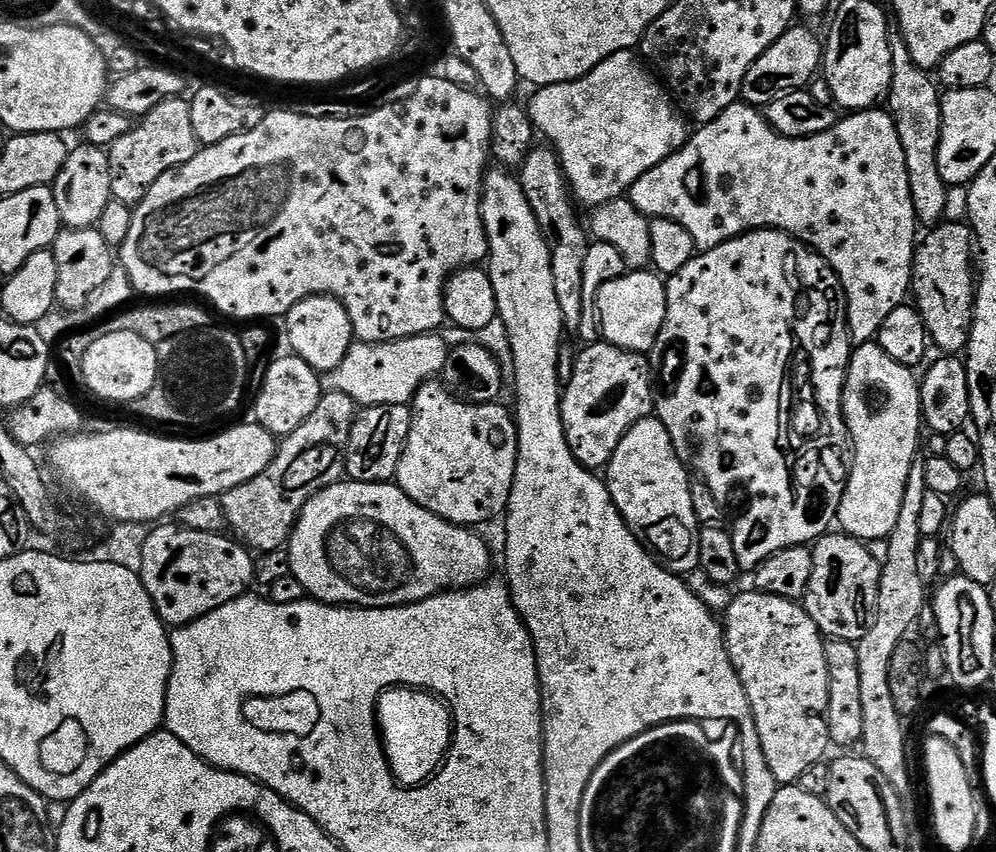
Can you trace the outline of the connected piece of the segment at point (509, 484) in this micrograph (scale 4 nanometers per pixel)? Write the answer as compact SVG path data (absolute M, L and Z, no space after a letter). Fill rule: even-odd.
M439 379L430 380L414 394L411 402L412 417L410 418L410 434L406 438L406 446L402 458L398 462L398 470L396 471L395 483L400 489L409 496L414 502L418 502L418 506L422 506L426 510L430 510L434 514L438 514L444 520L449 520L452 524L461 526L480 526L476 524L484 524L487 520L492 520L496 515L499 517L501 513L507 509L508 499L510 498L510 490L514 486L514 470L516 469L516 455L518 454L518 442L516 441L516 421L513 413L503 408L503 403L495 404L467 404L465 400L457 400L451 395L447 388Z

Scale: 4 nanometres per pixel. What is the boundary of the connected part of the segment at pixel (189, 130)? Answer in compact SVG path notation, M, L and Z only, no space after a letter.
M177 98L158 102L154 110L139 117L138 123L132 127L130 134L122 134L118 142L107 149L110 166L110 190L113 200L137 205L146 198L150 186L162 178L170 170L180 168L198 151L194 126L190 119L190 103L187 99Z

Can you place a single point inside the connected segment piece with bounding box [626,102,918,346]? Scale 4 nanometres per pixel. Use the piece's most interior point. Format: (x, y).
(845, 193)

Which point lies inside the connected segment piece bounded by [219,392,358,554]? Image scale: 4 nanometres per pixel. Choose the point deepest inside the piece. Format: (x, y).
(261, 513)

